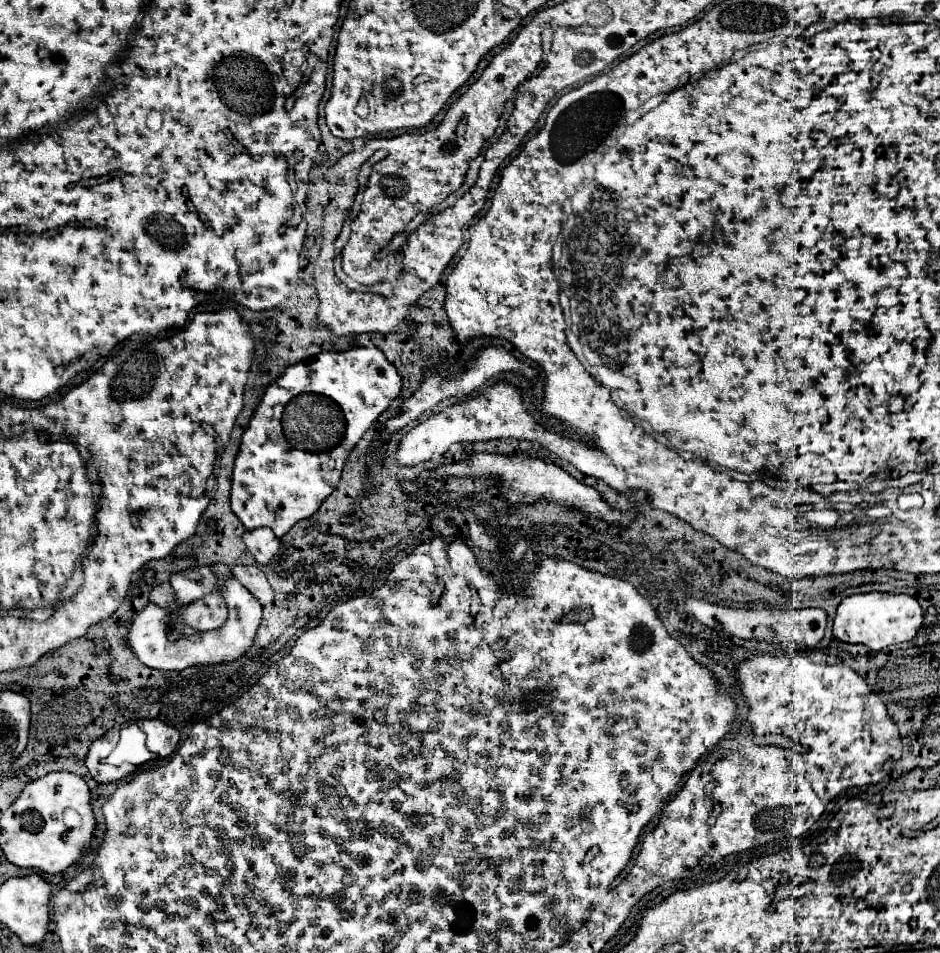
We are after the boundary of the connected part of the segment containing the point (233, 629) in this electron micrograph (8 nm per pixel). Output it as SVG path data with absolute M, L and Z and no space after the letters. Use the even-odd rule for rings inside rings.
M234 577L224 583L224 597L228 601L228 611L230 611L228 621L222 625L222 629L204 631L204 633L188 633L188 629L182 623L174 623L174 621L172 625L168 625L168 609L148 603L144 611L136 613L136 617L128 623L128 633L126 633L128 645L146 667L164 669L164 671L182 671L192 665L216 665L216 663L234 661L252 645L256 629L262 619L262 605Z

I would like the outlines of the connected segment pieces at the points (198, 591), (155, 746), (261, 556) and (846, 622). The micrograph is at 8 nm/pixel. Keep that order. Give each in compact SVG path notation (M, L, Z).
M194 567L172 575L170 585L174 587L180 603L190 603L210 593L216 587L216 577L210 567Z
M142 719L140 727L148 735L146 745L150 751L158 753L160 757L168 757L174 753L180 739L180 733L176 727L170 727L160 719Z
M266 527L256 531L246 531L242 539L258 563L270 563L280 549L280 539Z
M856 593L844 597L836 609L834 617L834 637L844 643L862 643L872 651L884 651L890 645L910 641L922 625L922 607L912 595L896 593Z

